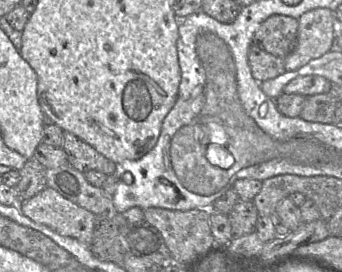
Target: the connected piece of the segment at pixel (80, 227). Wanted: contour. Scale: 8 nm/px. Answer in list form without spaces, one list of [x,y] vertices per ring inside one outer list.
[[[46,187],[17,205],[22,214],[33,222],[47,226],[57,234],[73,238],[83,245],[90,245],[97,217],[54,189]]]

